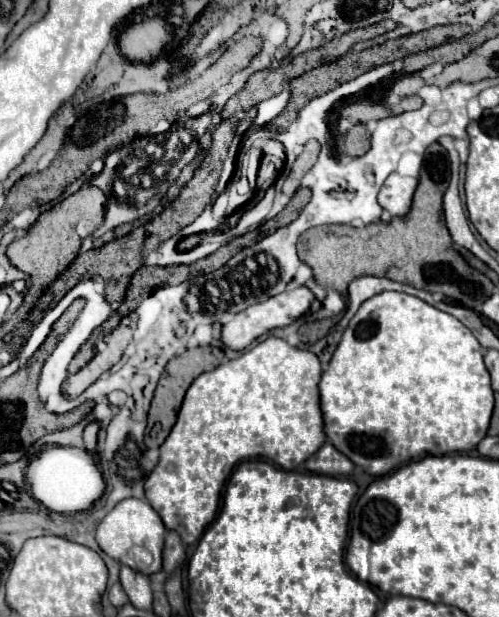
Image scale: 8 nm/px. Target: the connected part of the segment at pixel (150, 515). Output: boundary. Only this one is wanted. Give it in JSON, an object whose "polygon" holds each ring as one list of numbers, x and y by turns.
{"polygon":[[127,498,123,502,119,502,97,526,97,532,95,532,95,540,99,544,99,548,111,556,113,560,117,560,119,564,125,564,133,570,139,570,137,562,133,560,131,552,135,546,141,546,145,548,151,556,153,556,153,562,145,568,145,576,151,576,151,574,157,574,163,570,163,542,165,542,165,524,161,520,161,516,151,508,151,504,147,504,145,500,139,500,139,498]]}

